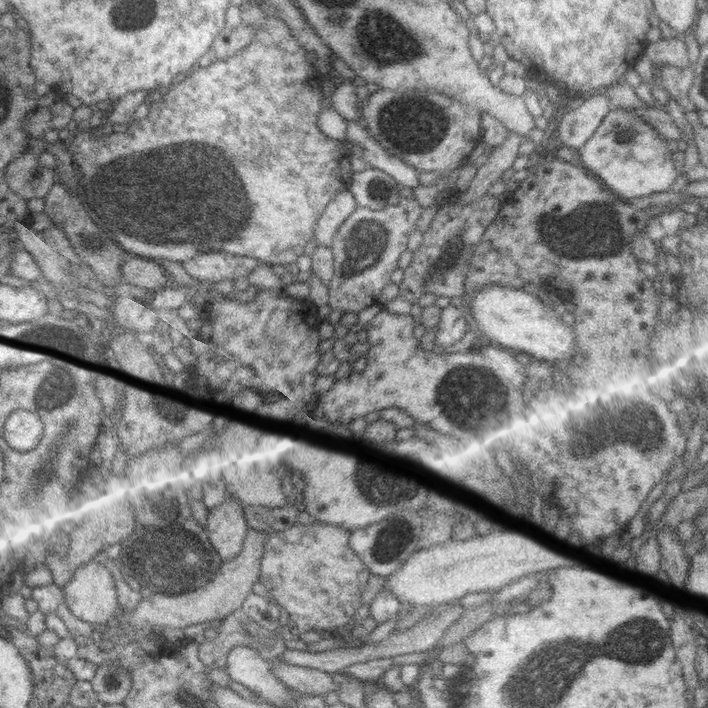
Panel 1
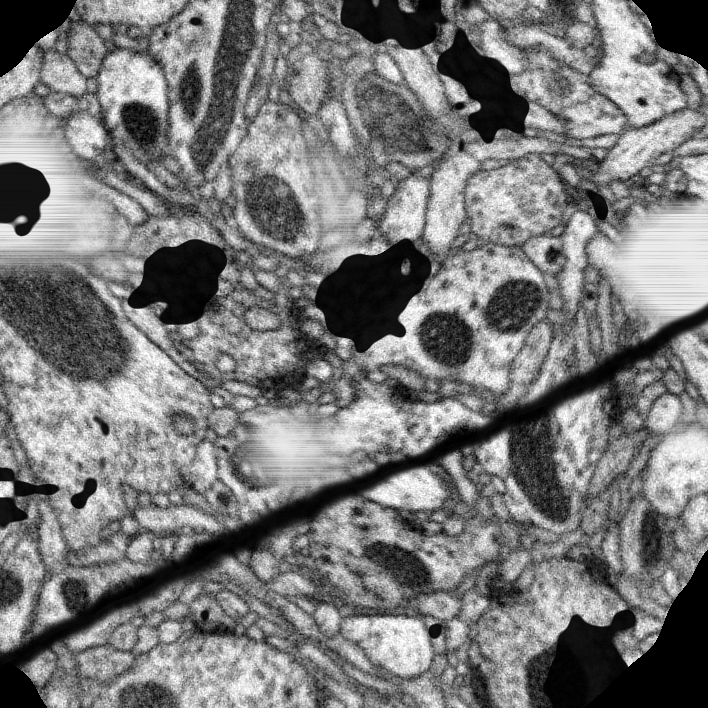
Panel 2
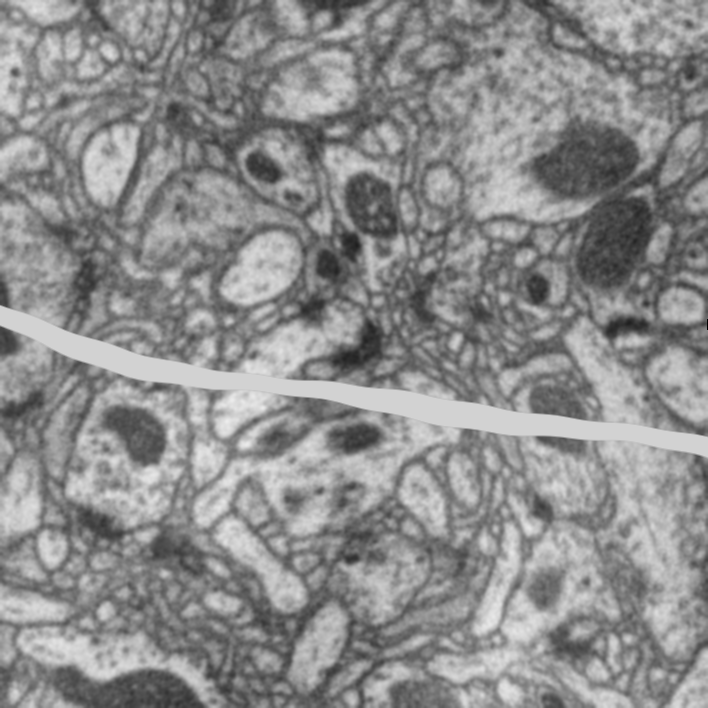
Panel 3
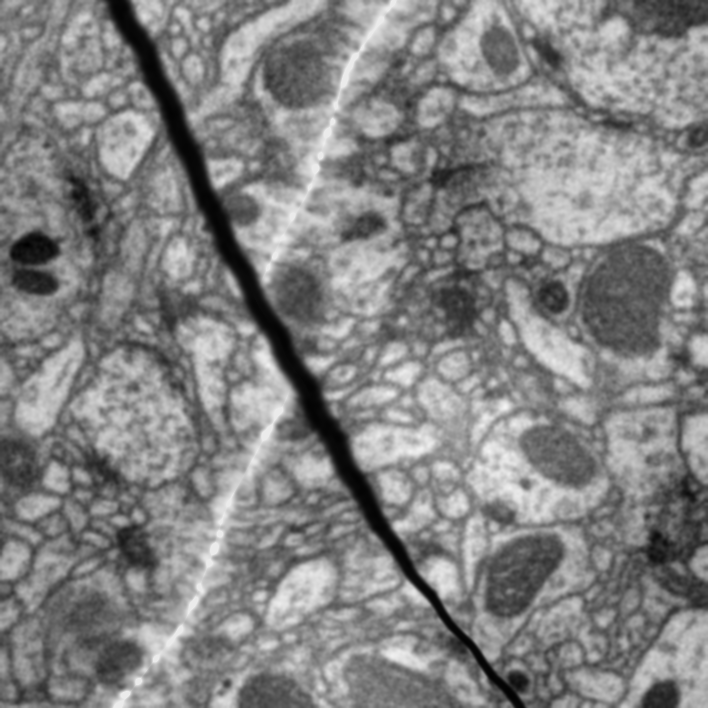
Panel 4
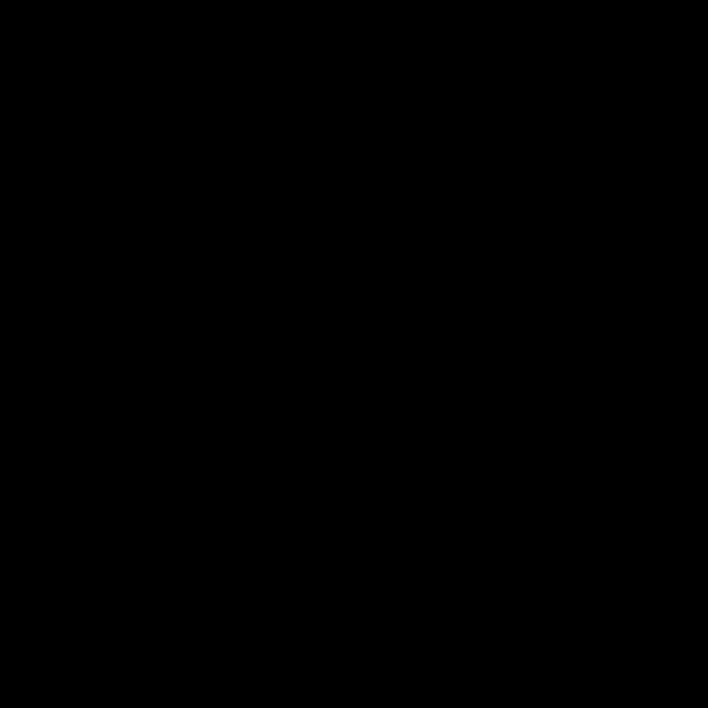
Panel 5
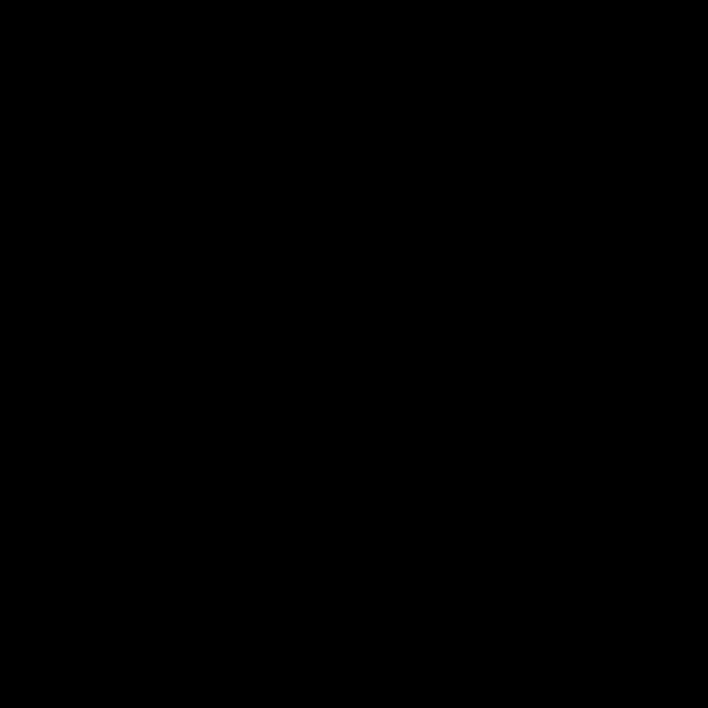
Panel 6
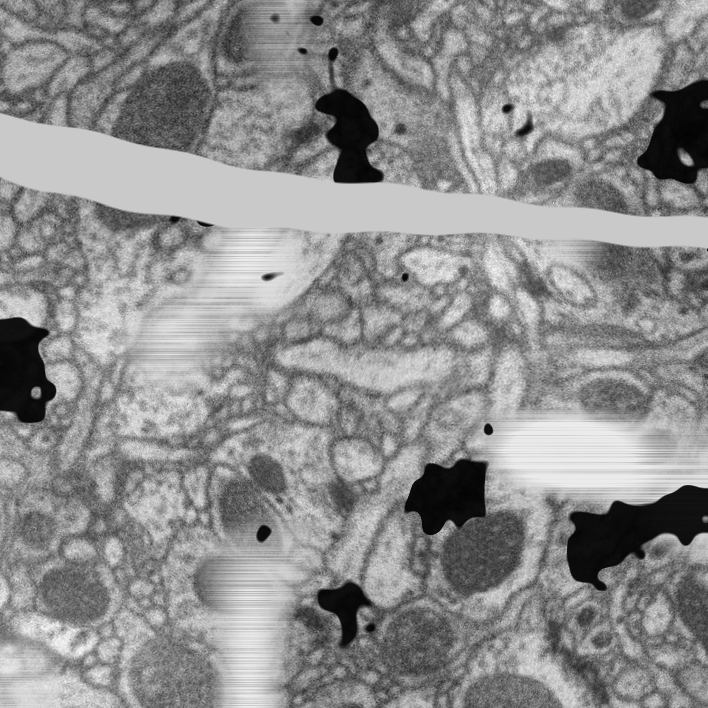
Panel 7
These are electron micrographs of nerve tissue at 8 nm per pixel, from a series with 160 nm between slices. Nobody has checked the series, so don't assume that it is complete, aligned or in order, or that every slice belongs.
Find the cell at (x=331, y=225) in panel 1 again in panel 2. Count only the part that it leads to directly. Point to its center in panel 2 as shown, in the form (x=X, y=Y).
(x=206, y=470)

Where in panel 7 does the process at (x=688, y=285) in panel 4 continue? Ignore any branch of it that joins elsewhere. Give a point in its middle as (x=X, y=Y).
(x=676, y=195)

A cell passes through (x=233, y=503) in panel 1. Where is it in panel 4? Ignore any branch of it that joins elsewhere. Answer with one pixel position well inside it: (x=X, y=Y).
(x=397, y=488)

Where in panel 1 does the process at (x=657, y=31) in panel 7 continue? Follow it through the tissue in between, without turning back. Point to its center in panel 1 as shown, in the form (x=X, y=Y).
(x=233, y=161)

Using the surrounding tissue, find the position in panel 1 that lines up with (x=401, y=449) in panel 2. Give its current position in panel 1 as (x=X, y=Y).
(x=435, y=357)

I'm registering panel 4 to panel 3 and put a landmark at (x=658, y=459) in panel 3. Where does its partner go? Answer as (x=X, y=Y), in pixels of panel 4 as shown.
(x=656, y=475)

